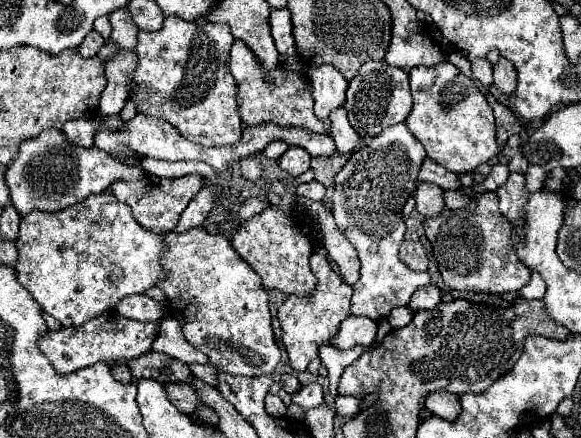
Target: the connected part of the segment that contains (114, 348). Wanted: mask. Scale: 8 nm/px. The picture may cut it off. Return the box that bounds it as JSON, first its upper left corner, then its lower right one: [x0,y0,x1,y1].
[39,309,159,375]

